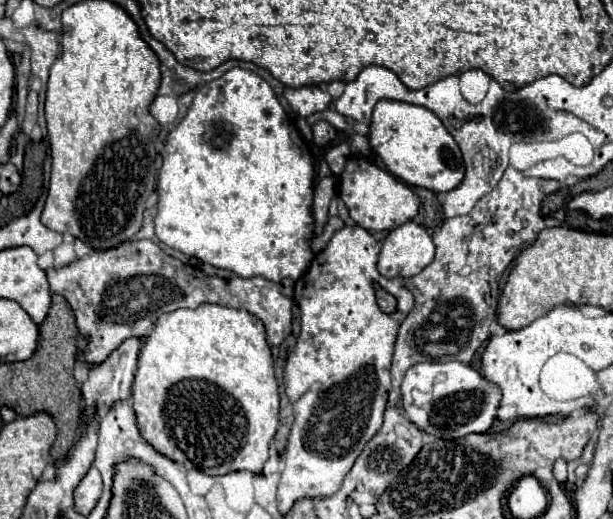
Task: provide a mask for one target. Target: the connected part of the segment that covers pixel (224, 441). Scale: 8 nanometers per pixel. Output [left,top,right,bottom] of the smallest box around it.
[132,304,278,476]

